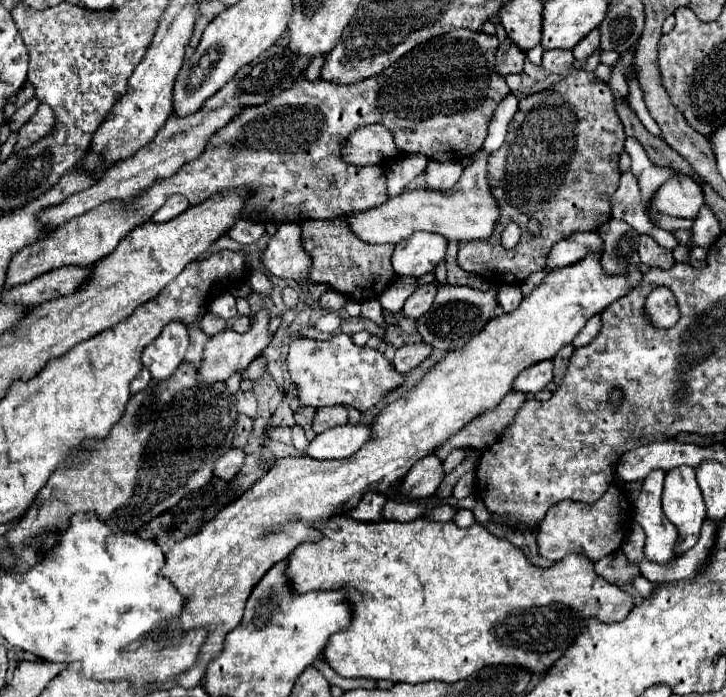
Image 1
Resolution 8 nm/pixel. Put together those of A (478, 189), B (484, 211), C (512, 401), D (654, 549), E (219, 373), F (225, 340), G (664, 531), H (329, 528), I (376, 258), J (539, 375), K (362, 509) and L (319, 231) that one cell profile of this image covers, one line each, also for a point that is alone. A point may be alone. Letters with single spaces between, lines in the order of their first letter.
A B
C
D G
E F
H
I L
J
K

